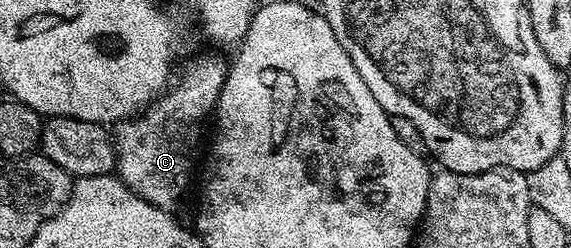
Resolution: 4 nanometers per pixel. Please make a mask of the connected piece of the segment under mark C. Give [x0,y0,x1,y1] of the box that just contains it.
[115,53,230,210]

